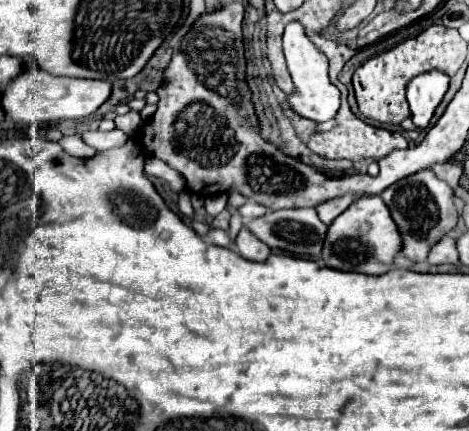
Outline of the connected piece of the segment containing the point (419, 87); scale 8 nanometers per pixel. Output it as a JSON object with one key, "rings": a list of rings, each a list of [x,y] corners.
{"rings":[[[439,70],[426,72],[413,78],[407,86],[407,101],[411,120],[418,128],[426,128],[429,120],[443,100],[450,84],[450,77]]]}

